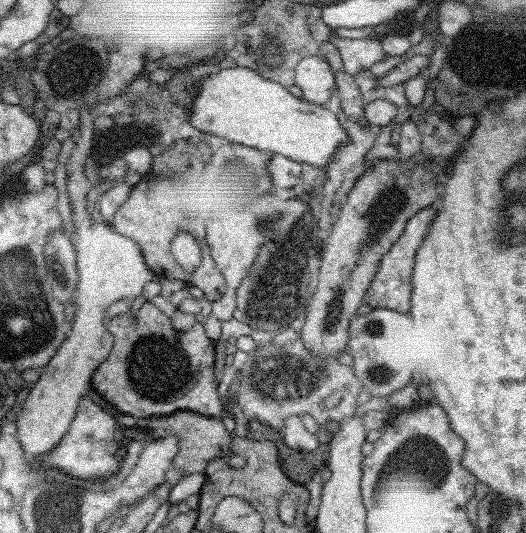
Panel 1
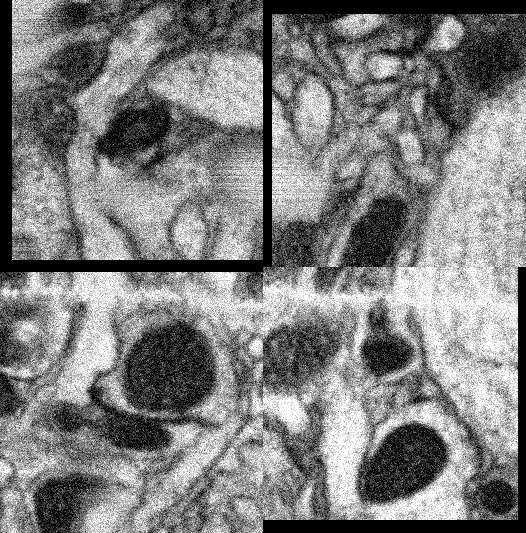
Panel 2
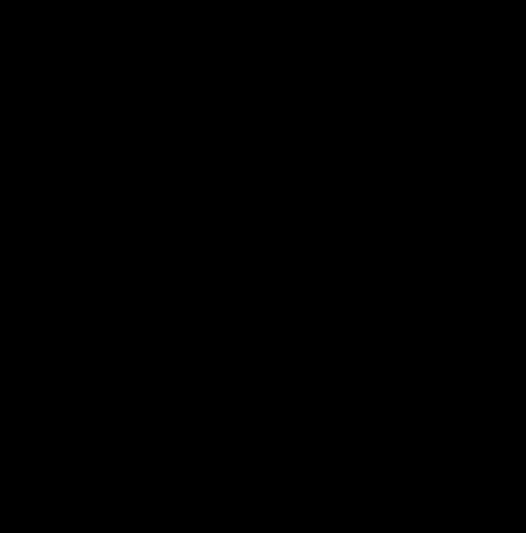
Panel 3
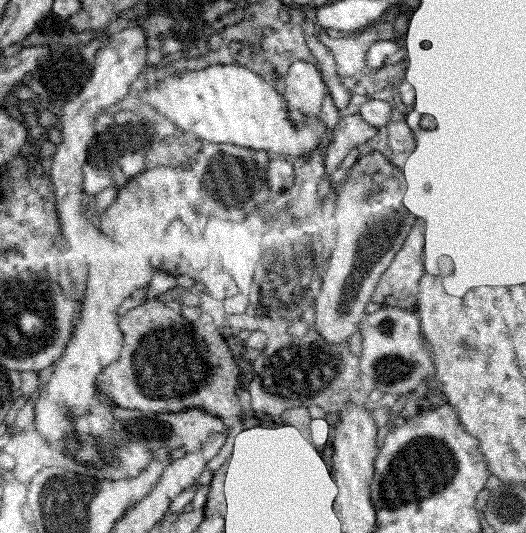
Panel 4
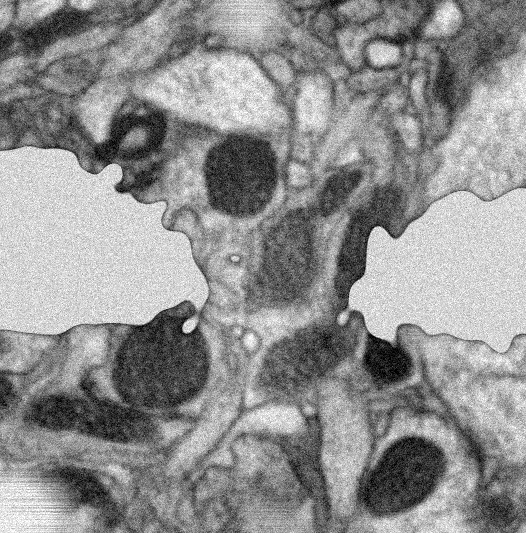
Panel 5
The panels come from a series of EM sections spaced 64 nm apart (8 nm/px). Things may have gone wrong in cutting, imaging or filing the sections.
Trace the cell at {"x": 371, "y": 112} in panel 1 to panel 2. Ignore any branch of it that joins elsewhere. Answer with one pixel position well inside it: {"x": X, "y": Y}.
{"x": 389, "y": 120}

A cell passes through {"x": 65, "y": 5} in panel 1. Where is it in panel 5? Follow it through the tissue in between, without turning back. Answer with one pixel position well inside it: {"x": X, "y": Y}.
{"x": 83, "y": 0}

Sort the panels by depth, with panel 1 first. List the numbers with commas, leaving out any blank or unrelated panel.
1, 4, 2, 5

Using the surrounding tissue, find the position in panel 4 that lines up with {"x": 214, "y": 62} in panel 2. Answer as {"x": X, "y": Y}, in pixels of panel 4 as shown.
{"x": 202, "y": 72}

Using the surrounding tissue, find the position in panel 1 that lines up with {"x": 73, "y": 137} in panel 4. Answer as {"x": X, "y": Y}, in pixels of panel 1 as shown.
{"x": 82, "y": 135}

